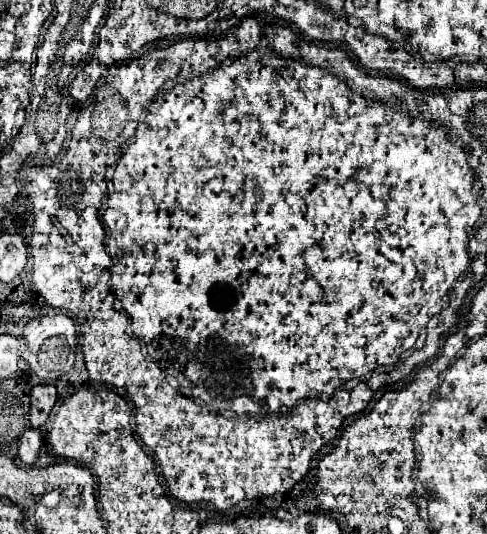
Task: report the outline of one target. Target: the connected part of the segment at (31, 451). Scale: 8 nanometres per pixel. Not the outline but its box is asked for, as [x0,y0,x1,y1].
[18,428,42,462]

